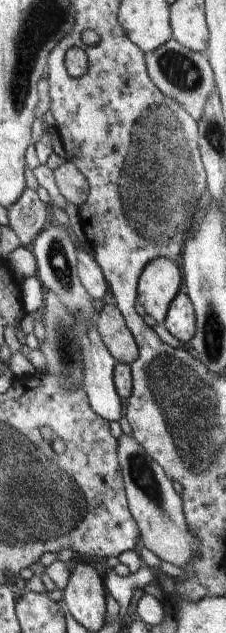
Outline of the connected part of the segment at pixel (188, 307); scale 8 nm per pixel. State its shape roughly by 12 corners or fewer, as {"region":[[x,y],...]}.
{"region":[[183,289],[171,301],[164,326],[181,342],[195,336],[195,311]]}

